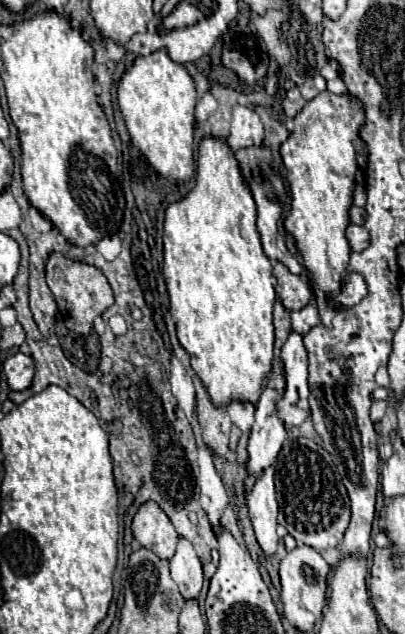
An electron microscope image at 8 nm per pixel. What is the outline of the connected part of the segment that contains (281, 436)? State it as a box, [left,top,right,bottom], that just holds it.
[244,357,286,495]

